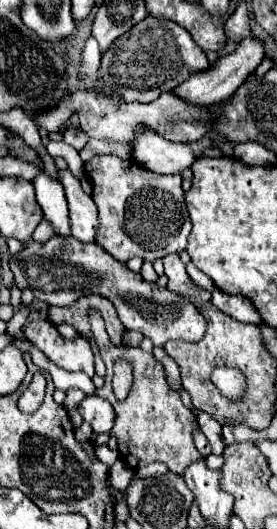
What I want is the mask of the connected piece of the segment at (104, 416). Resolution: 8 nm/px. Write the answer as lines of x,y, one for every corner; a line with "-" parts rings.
96,395
84,397
82,403
78,405
78,413
82,415
84,421
88,421
94,429
94,433
110,433
112,429
112,405

